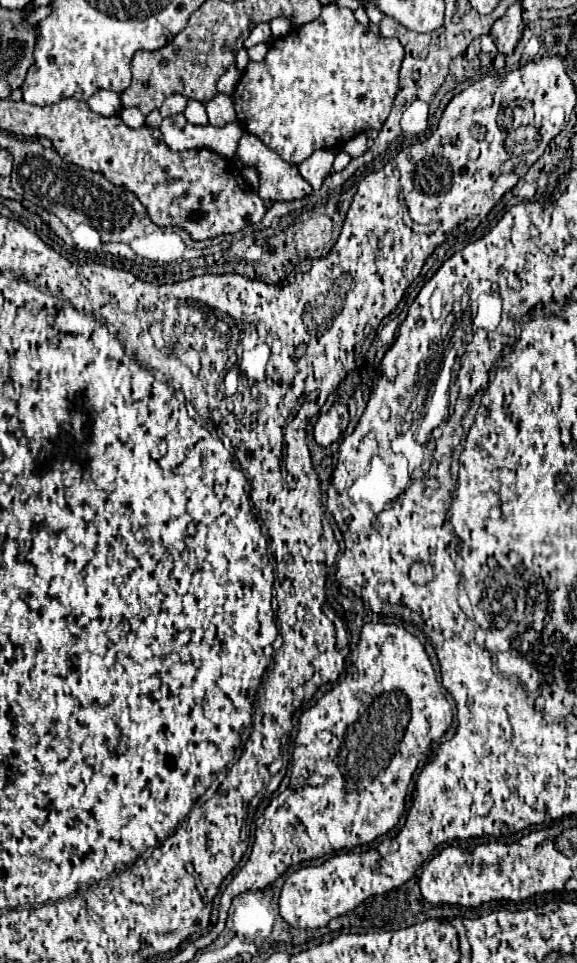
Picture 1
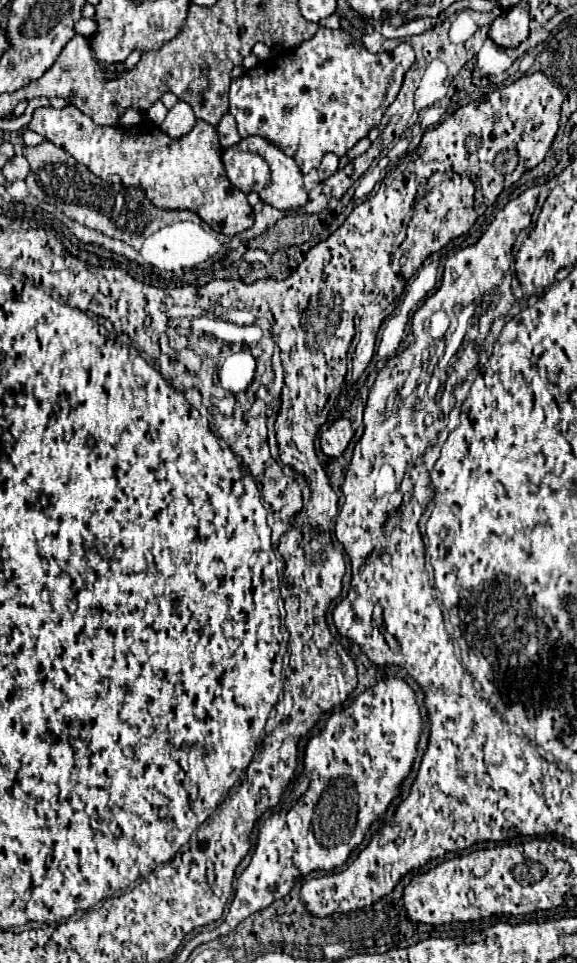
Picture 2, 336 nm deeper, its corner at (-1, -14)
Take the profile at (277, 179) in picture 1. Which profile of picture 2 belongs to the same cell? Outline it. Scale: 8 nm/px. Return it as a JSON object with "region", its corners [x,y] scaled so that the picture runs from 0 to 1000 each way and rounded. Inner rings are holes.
{"region":[[[451,141],[419,143],[409,152],[399,152],[388,156],[385,168],[399,189],[409,195],[416,195],[423,201],[444,199],[454,206],[454,210],[482,218],[513,218],[534,210],[534,201],[527,197],[516,170],[461,143],[451,143]]]}

